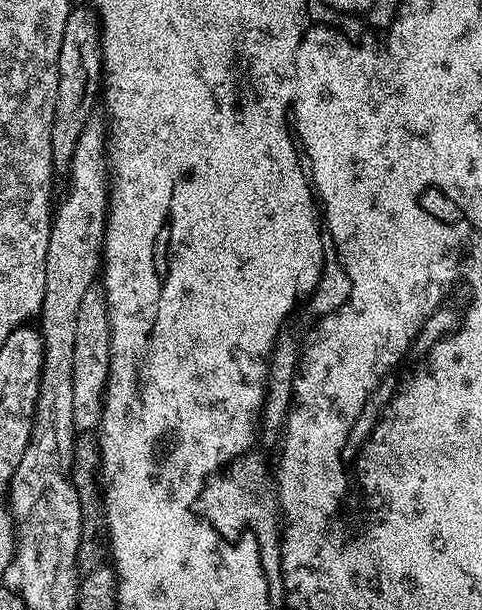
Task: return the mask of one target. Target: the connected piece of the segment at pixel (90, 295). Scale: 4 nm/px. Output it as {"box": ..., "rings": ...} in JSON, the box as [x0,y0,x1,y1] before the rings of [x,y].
{"box":[74,288,109,432],"rings":[[[97,288],[89,289],[78,308],[76,338],[74,340],[74,424],[77,431],[88,432],[99,427],[104,411],[104,389],[108,386],[109,374],[109,316],[103,293]]]}

